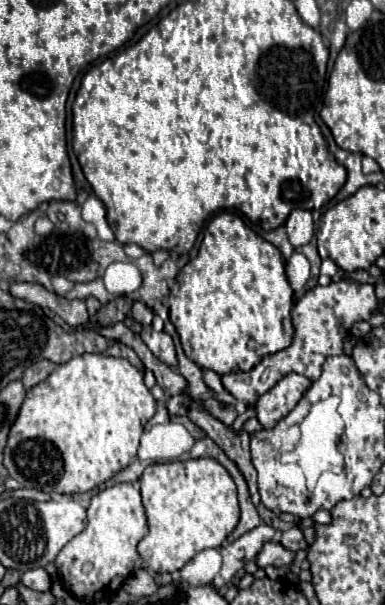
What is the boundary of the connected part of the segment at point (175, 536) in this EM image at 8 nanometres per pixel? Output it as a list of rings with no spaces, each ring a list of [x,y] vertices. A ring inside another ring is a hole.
[[[214,458],[150,464],[140,476],[140,484],[150,532],[140,540],[138,552],[154,572],[172,574],[184,568],[198,552],[220,548],[238,526],[240,506],[236,484]]]

